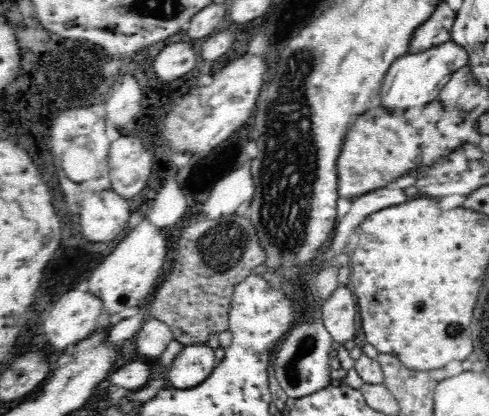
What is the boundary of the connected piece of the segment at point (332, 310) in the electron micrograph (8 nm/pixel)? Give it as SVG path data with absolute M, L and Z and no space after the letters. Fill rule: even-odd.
M340 283L325 299L320 318L331 337L341 345L356 334L356 303L349 286Z

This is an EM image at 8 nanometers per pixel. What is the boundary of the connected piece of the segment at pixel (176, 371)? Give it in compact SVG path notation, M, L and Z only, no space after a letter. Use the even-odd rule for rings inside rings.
M208 342L186 345L169 364L167 380L174 387L190 388L206 380L216 365L216 354Z

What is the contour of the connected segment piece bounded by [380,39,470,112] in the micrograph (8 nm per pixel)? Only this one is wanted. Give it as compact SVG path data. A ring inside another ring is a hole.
M452 39L423 51L408 52L404 56L399 56L388 67L380 86L382 105L391 112L402 112L429 103L439 96L454 72L468 65L468 60L470 53Z

